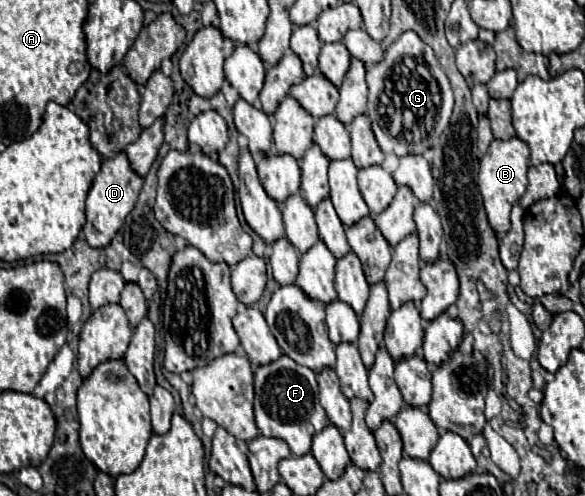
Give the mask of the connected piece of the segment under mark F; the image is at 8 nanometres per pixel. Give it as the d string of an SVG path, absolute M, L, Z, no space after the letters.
M288 356L258 366L254 370L254 422L262 436L284 440L294 456L308 454L312 436L328 426L326 412L318 402L316 374L310 368L292 362Z

